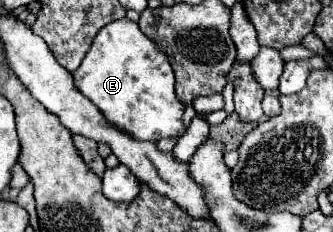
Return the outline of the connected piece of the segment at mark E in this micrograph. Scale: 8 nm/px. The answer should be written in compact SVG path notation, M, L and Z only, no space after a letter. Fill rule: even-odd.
M122 18L116 20L108 26L104 26L100 30L100 34L96 34L92 48L88 50L88 54L84 56L82 64L72 72L74 76L74 84L76 88L88 96L98 108L100 112L104 112L106 120L114 126L118 126L120 130L124 128L128 134L132 134L132 138L136 140L150 140L150 142L158 142L162 138L174 138L174 136L182 136L184 126L182 126L182 114L184 114L184 106L180 104L180 100L176 98L174 92L174 74L172 74L172 66L168 64L168 58L164 58L164 52L158 50L154 46L152 40L148 40L136 22Z

